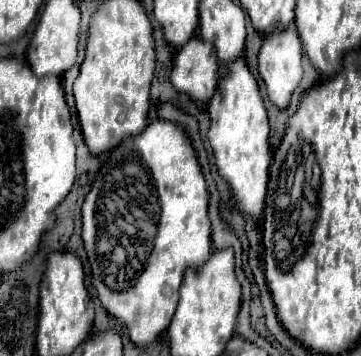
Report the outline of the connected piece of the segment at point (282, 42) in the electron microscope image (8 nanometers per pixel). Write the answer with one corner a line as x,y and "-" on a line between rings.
295,26
287,28
285,32
273,32
263,40
263,46
259,50
259,74
265,82
267,96
277,108
287,108
291,104
293,92
297,90
301,78
303,78
303,68
301,68
301,40
295,30

